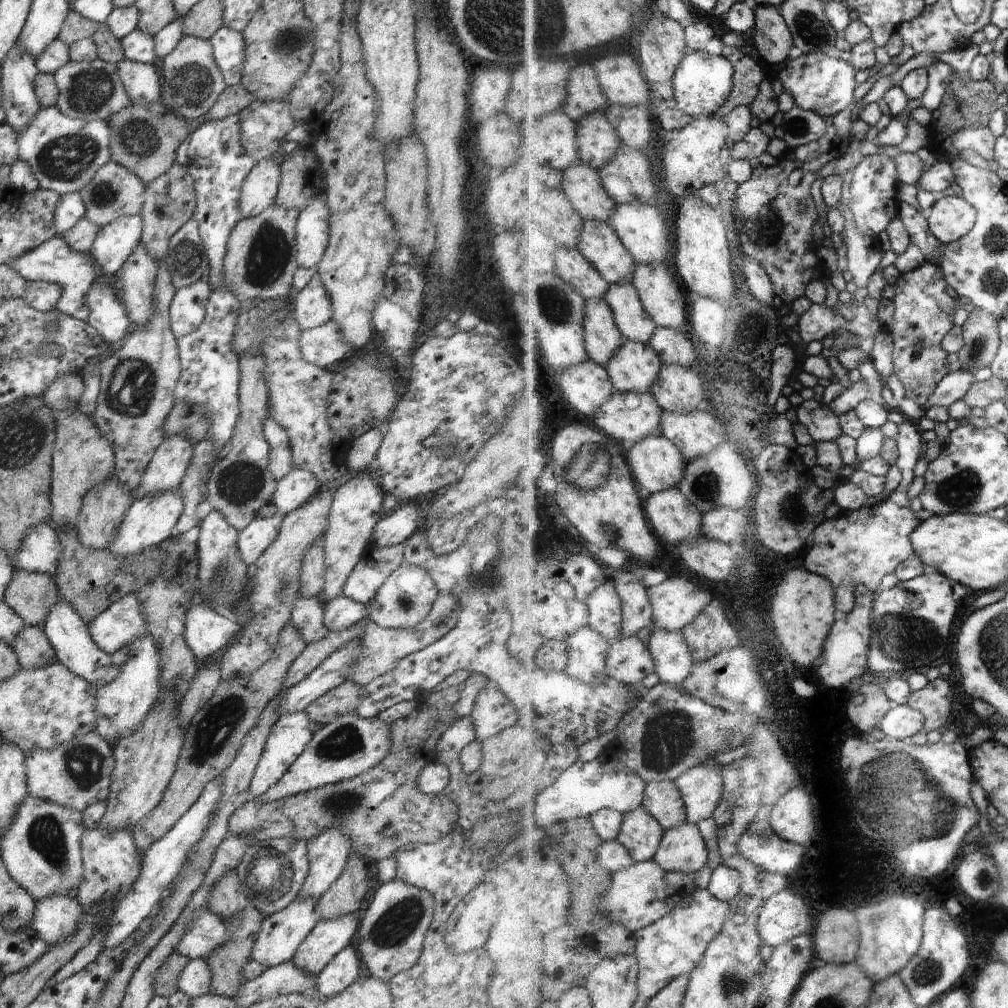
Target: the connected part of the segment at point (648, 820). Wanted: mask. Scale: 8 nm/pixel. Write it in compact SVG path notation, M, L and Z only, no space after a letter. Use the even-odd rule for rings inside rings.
M644 806L626 814L618 838L633 855L636 863L655 860L665 837L665 827Z

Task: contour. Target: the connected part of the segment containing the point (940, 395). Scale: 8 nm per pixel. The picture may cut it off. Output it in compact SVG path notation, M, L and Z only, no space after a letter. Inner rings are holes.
M956 367L952 370L940 385L937 392L929 400L930 406L952 406L958 400L966 398L966 395L972 390L973 384L976 384L976 378L970 370L963 370Z

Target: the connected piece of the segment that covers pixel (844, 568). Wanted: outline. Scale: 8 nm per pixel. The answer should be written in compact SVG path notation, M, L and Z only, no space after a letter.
M908 420L899 427L897 440L899 444L898 466L902 468L902 484L891 496L876 505L864 506L858 516L852 520L852 514L826 520L813 533L812 546L804 554L804 566L810 572L829 578L837 586L838 618L845 619L854 612L857 605L857 593L866 586L870 592L879 595L882 582L888 574L897 572L898 567L916 553L912 542L913 532L921 525L916 518L910 500L910 488L916 480L916 466L924 457L926 441L916 422Z

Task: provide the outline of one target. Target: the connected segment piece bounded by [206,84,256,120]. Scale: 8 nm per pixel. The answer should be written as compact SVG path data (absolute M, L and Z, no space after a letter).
M241 84L227 88L206 114L207 120L220 120L228 116L238 115L256 99Z

